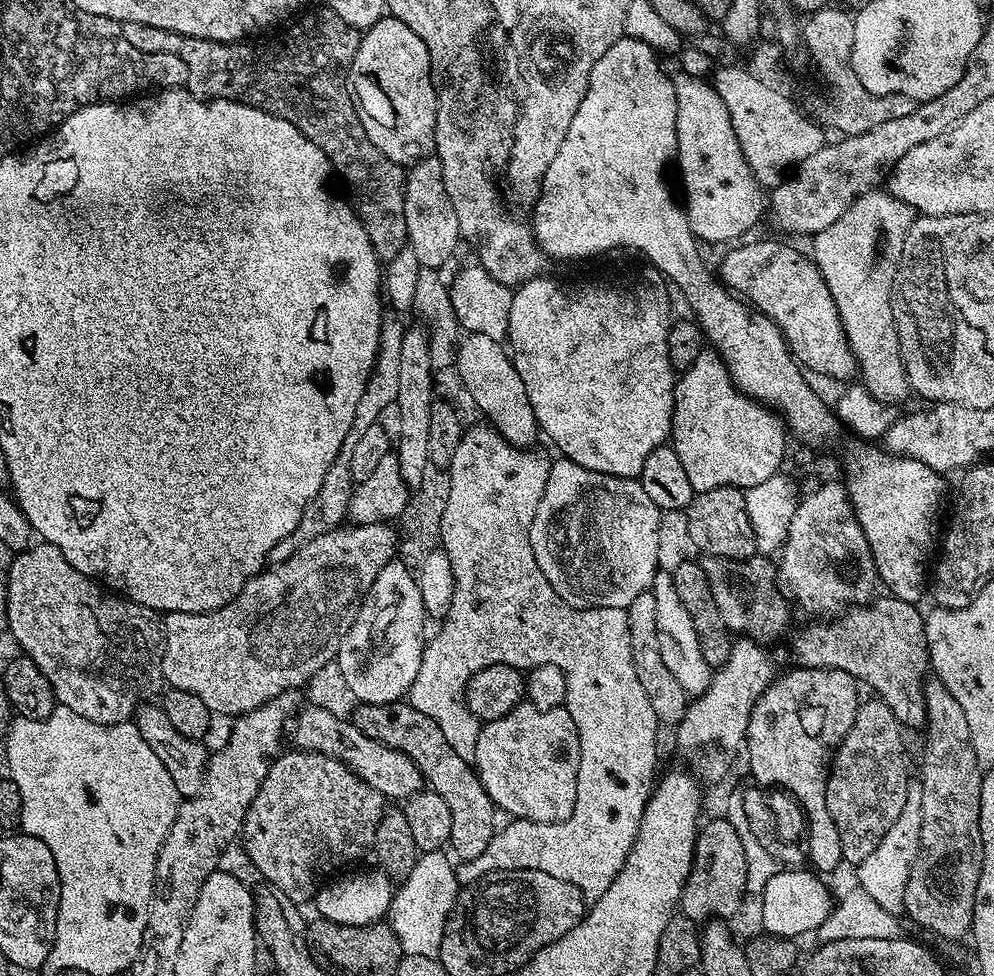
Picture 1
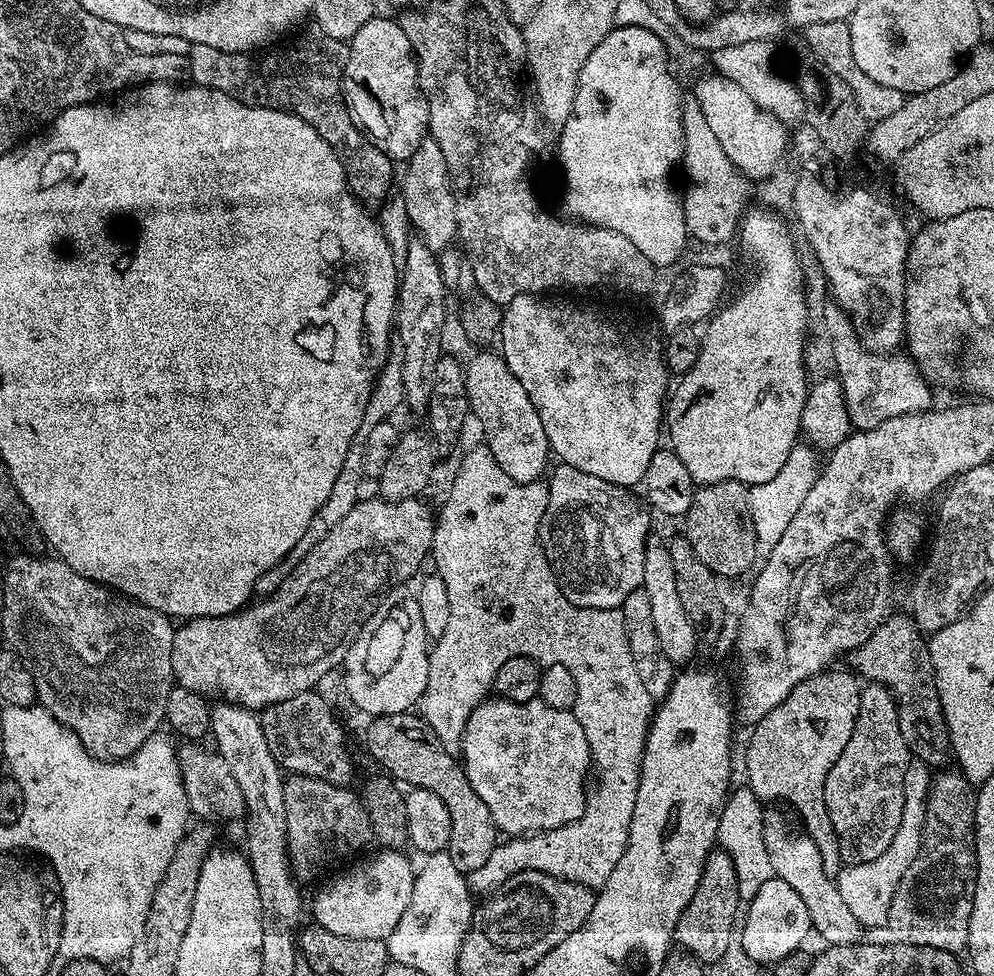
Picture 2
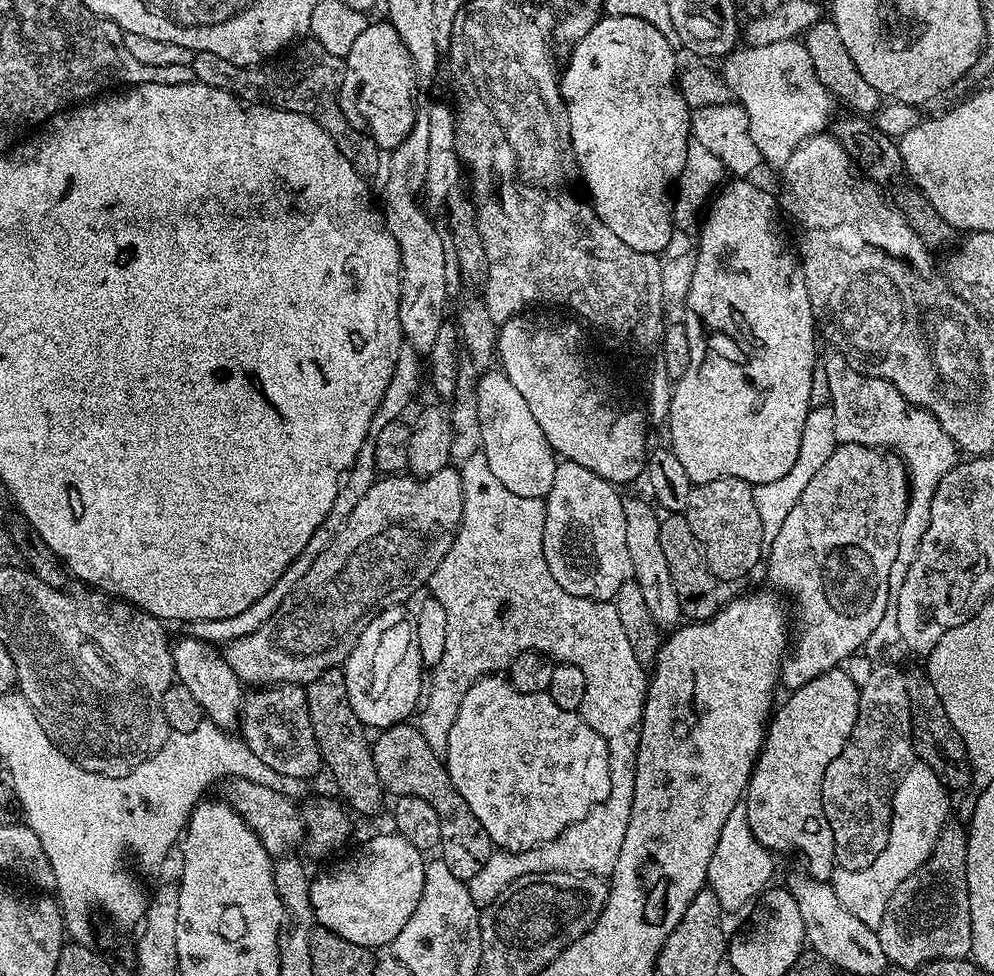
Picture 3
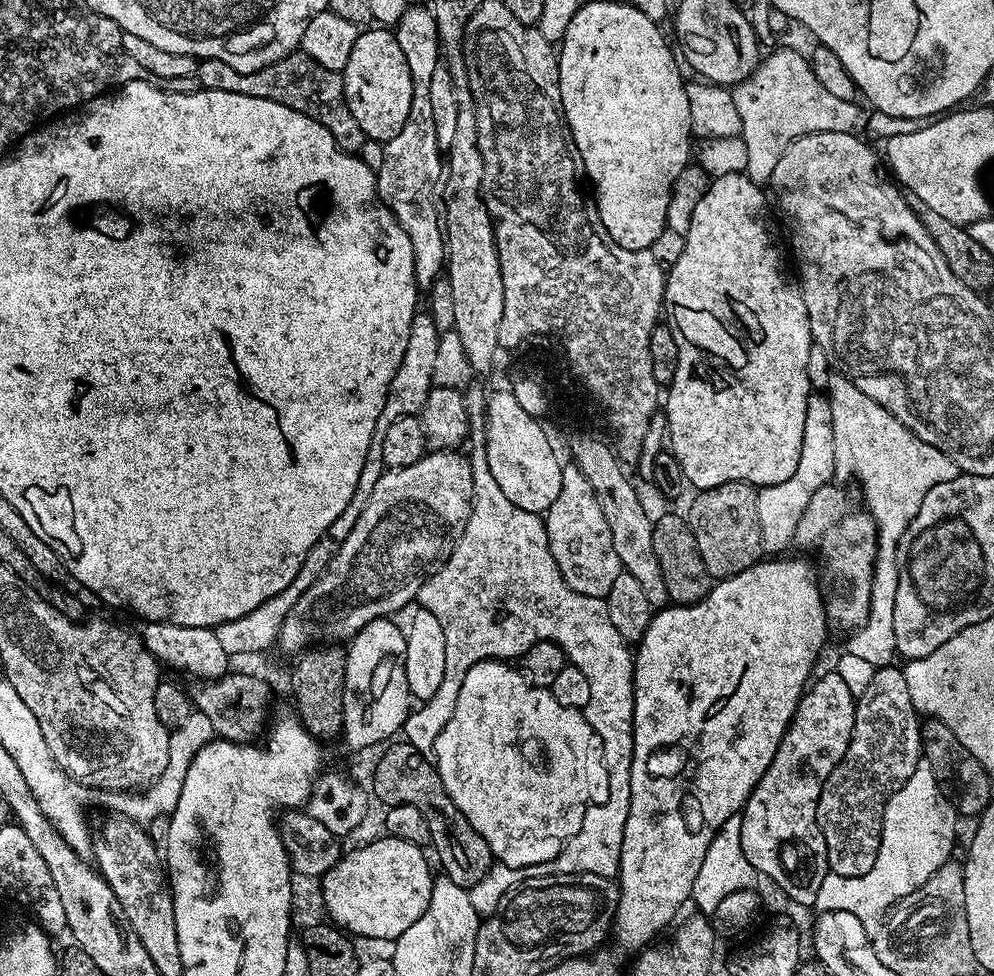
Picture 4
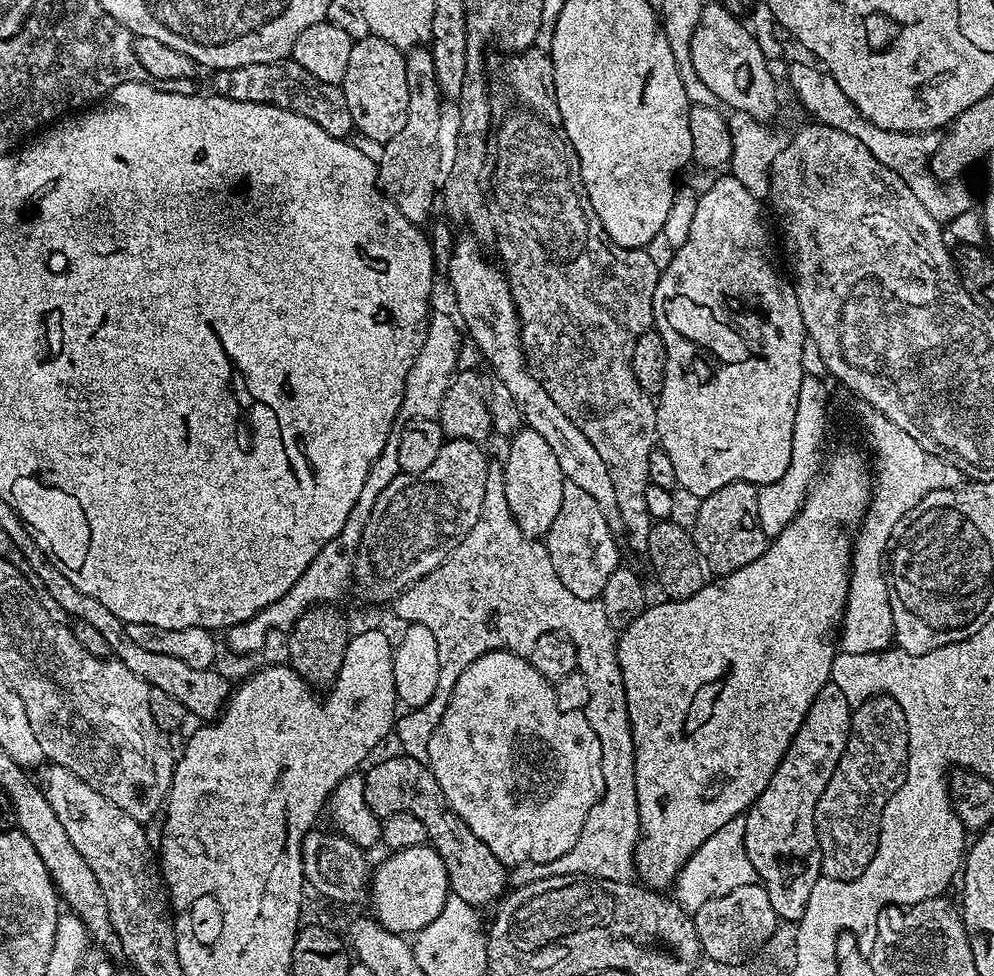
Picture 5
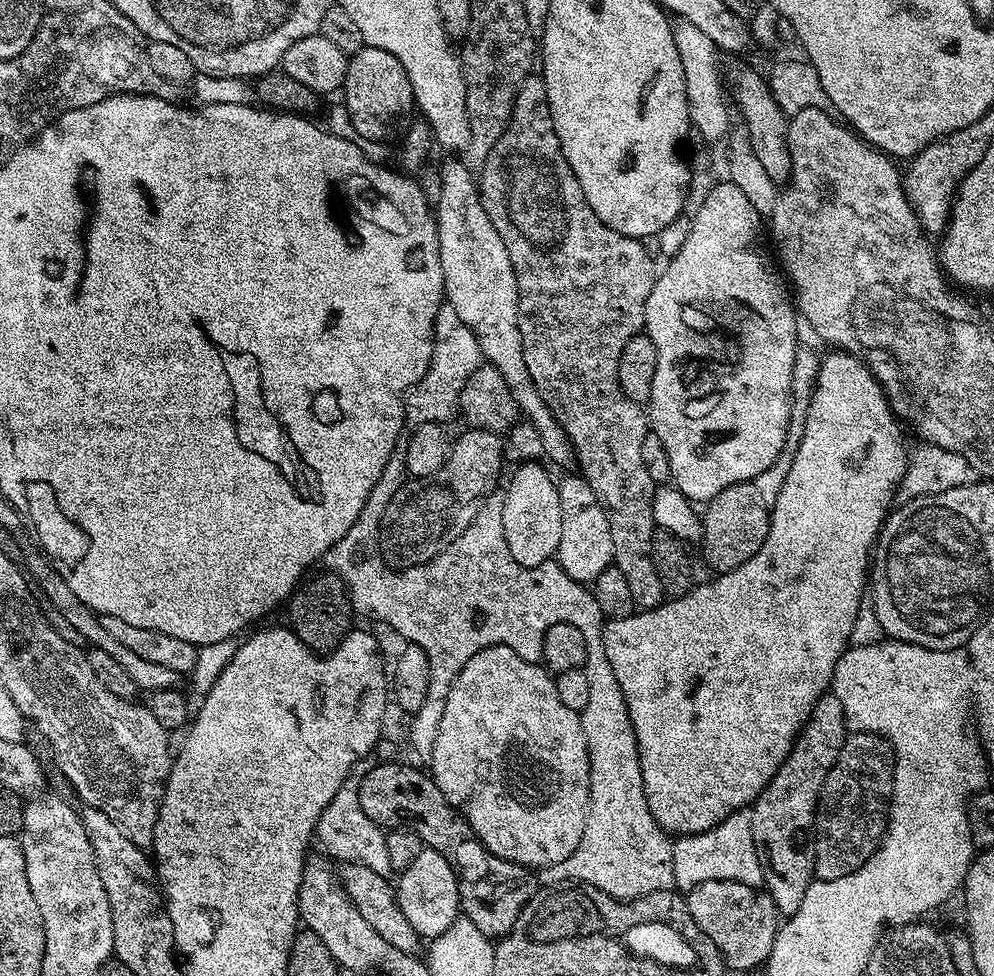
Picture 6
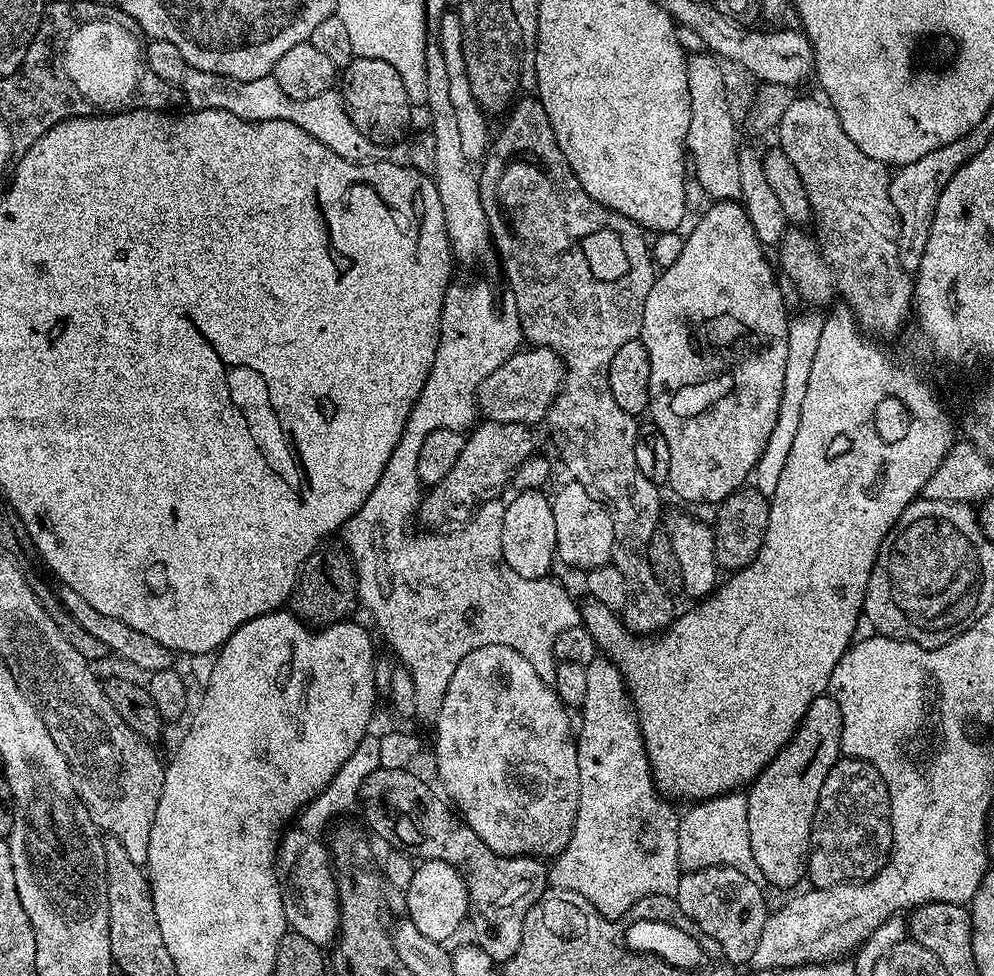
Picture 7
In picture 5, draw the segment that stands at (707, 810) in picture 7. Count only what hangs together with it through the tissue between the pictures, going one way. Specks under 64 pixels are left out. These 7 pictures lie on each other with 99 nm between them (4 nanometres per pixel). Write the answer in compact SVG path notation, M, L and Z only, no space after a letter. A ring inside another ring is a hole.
M736 816L722 830L710 834L698 850L684 863L676 876L674 899L684 907L684 911L694 914L702 906L702 902L710 902L710 898L718 898L722 894L730 894L730 890L738 890L738 886L750 886L757 883L758 877L750 858L746 854L744 839L746 838L746 822L744 816Z

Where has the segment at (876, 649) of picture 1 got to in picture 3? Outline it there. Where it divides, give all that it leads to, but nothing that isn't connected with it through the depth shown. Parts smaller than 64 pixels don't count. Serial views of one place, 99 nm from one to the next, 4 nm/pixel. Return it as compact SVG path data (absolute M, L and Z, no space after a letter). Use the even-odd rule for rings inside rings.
M927 675L912 676L908 682L910 710L912 711L912 750L919 763L930 766L934 774L953 793L960 792L968 783L973 783L972 763L968 760L968 751L938 698L938 690L930 683ZM956 791L956 792L955 792Z

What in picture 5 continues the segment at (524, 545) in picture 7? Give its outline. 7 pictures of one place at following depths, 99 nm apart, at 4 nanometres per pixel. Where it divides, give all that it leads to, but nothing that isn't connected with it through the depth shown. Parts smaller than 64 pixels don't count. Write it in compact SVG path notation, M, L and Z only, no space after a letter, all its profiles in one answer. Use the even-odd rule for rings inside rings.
M524 426L507 441L508 457L504 460L504 477L502 483L506 490L506 502L516 515L518 526L533 538L547 537L558 510L562 510L562 490L565 478L554 450L550 450L545 440L533 428Z

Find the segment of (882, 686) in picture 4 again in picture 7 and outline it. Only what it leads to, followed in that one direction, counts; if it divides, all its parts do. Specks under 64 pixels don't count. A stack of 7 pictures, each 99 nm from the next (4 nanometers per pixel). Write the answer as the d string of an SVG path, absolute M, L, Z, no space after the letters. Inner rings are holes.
M841 758L836 761L835 766L826 774L826 782L822 782L822 794L818 798L818 806L814 810L814 822L812 823L812 844L808 847L808 870L807 879L812 888L833 888L839 884L850 884L853 882L863 882L873 880L876 875L884 868L892 855L892 794L888 792L886 782L882 774L870 762L865 760L854 760L851 758Z

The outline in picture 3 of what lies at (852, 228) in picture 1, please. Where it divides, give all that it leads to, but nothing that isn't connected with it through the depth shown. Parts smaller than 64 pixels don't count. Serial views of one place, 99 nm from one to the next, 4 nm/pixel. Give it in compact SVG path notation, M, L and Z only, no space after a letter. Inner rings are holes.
M832 350L829 353L828 357L823 357L822 365L829 383L830 407L839 443L891 450L906 465L910 481L908 509L898 534L898 558L890 570L888 583L889 593L894 594L902 586L906 570L910 570L910 562L914 562L914 554L918 550L918 542L922 542L922 534L926 534L926 526L930 526L930 502L934 498L934 490L958 463L958 449L926 409L910 403L890 382L863 376L839 352Z

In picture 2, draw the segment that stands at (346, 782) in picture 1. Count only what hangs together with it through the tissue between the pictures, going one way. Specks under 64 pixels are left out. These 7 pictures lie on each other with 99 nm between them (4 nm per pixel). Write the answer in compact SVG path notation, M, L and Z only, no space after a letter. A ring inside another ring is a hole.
M289 775L284 781L284 802L286 804L286 834L288 835L288 861L292 863L292 874L296 877L297 881L305 882L304 880L312 880L315 876L320 876L323 874L327 868L335 869L336 863L339 860L344 860L347 856L355 857L357 854L355 852L360 852L363 850L367 844L370 844L372 840L372 823L368 821L368 811L364 809L364 803L360 800L359 795L355 791L351 792L353 789L348 786L341 786L338 784L331 784L325 780L319 780L318 778L310 778L309 776L294 776Z

